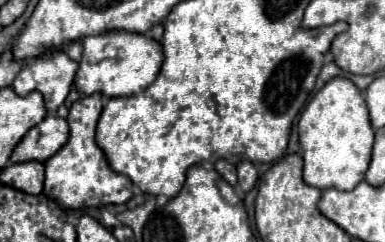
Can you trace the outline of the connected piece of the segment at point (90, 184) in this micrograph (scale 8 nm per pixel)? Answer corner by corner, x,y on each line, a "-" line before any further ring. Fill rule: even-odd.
89,95
73,103
69,109
69,141
45,161
45,189
43,195
55,199
65,209
85,209
101,205
123,205
133,195
133,183
119,173
113,173
107,165
103,151
95,143
95,127
101,115
101,95

